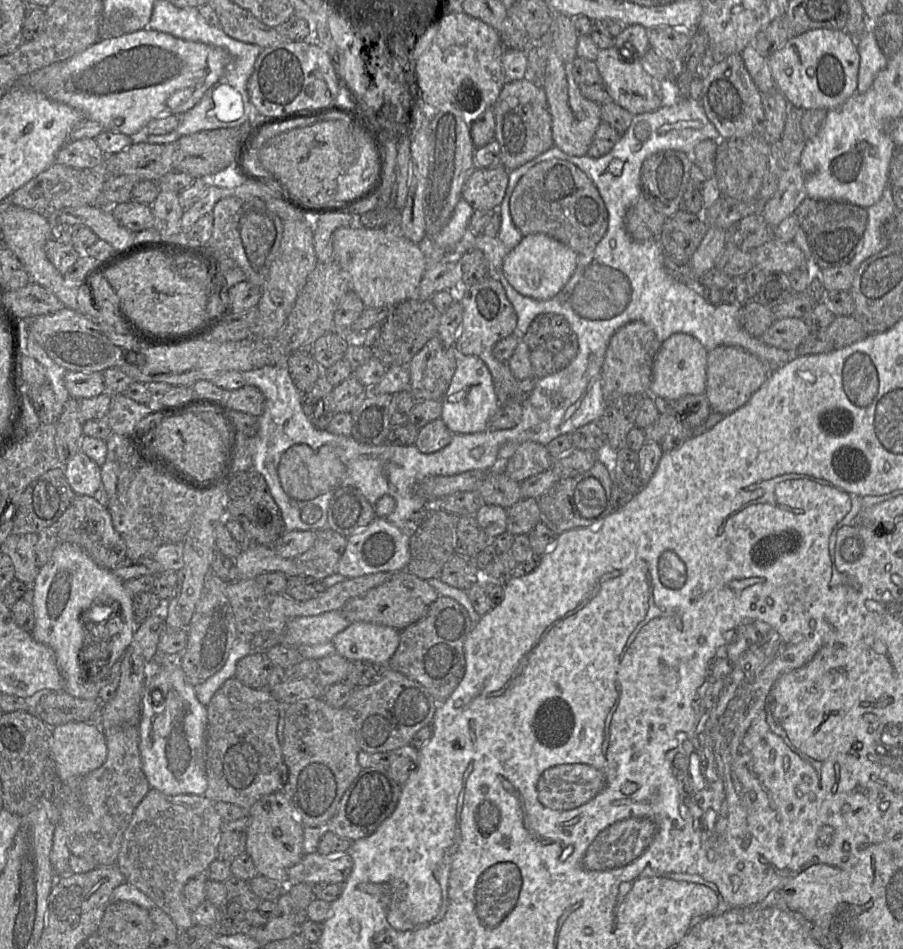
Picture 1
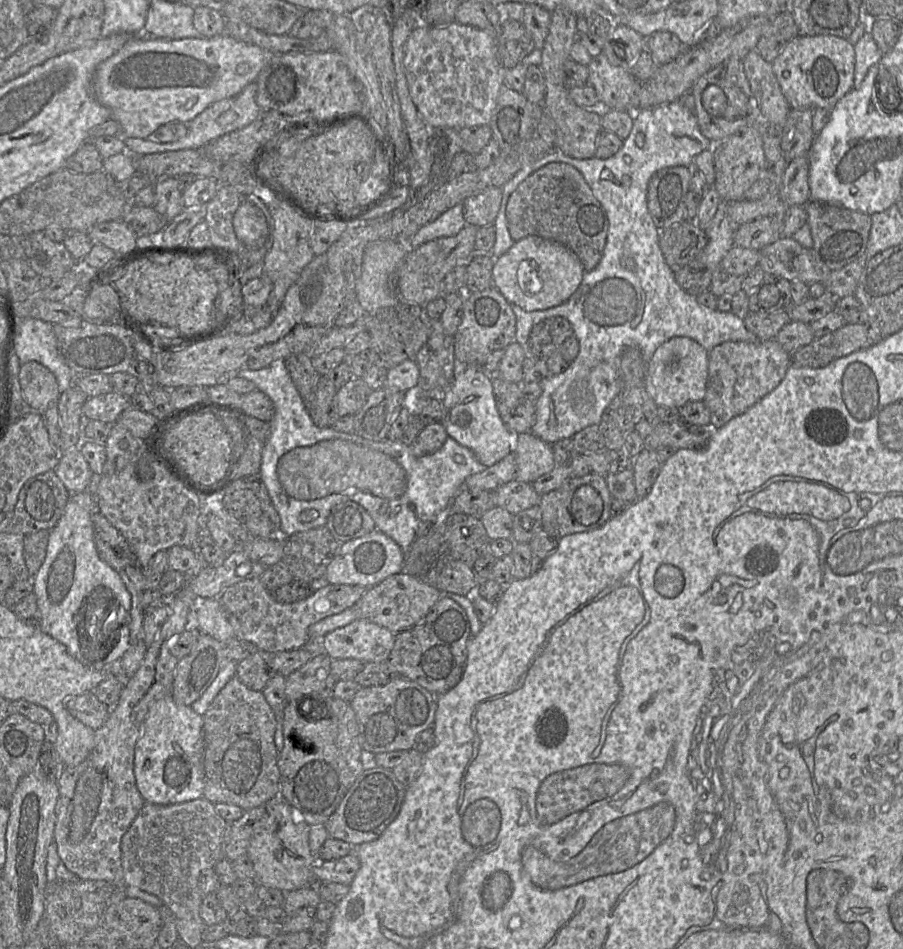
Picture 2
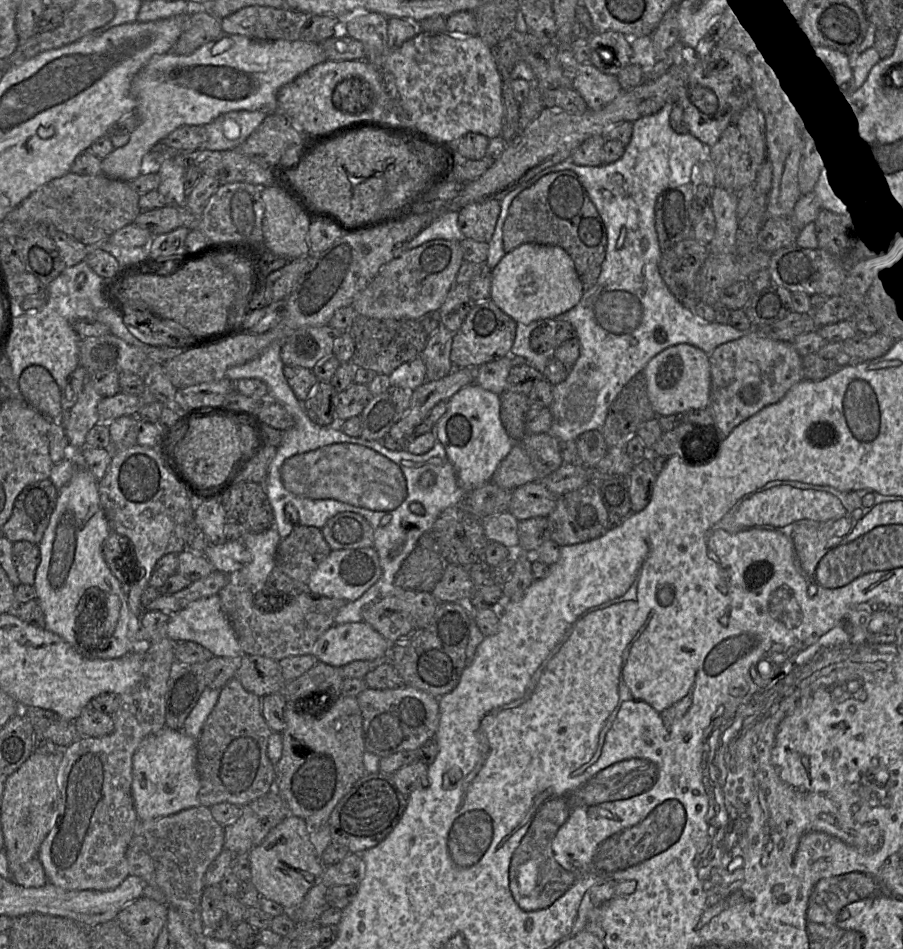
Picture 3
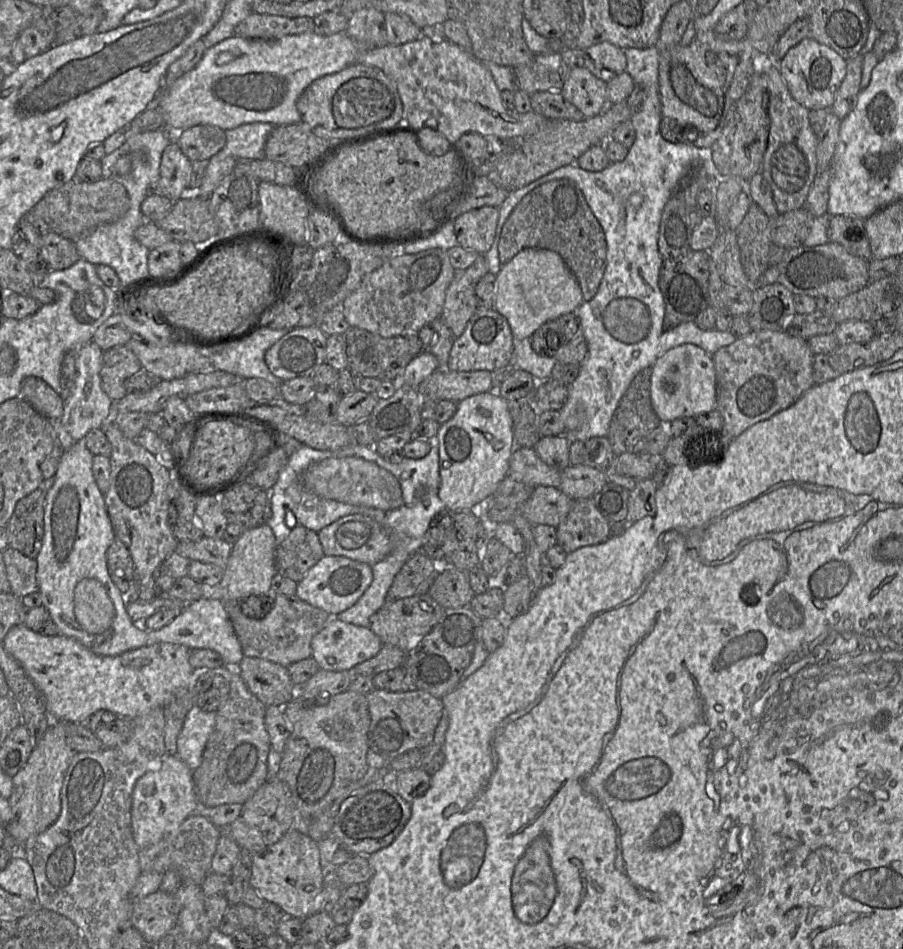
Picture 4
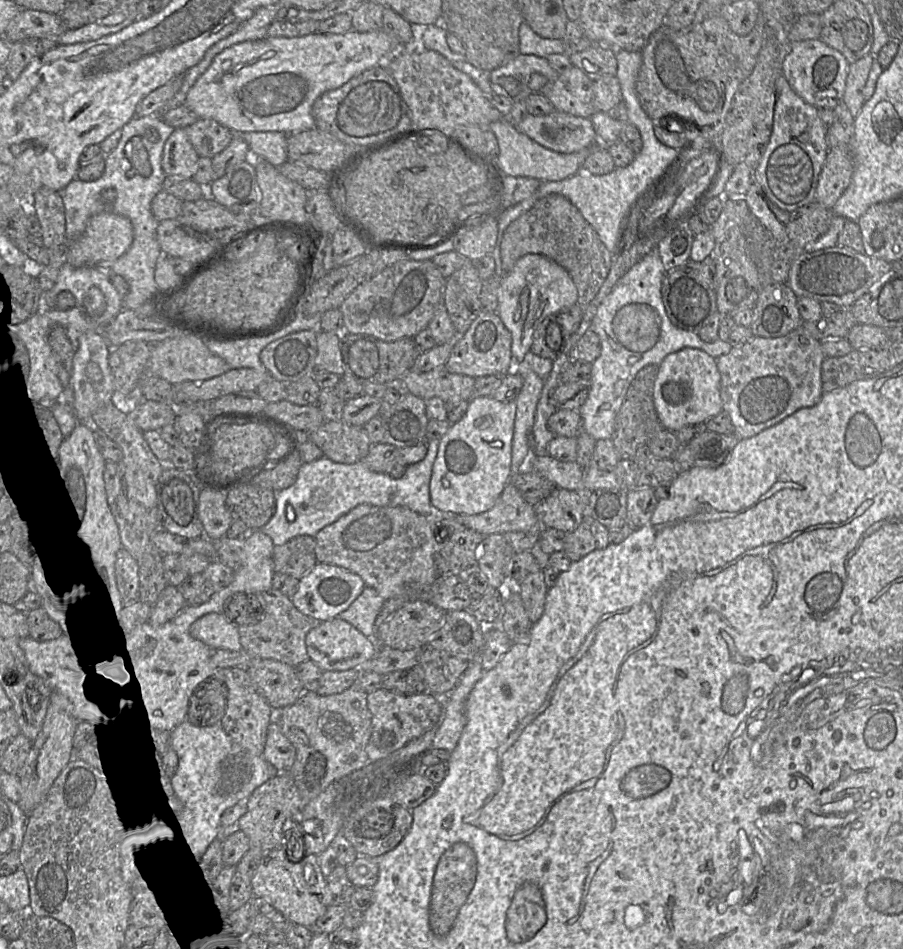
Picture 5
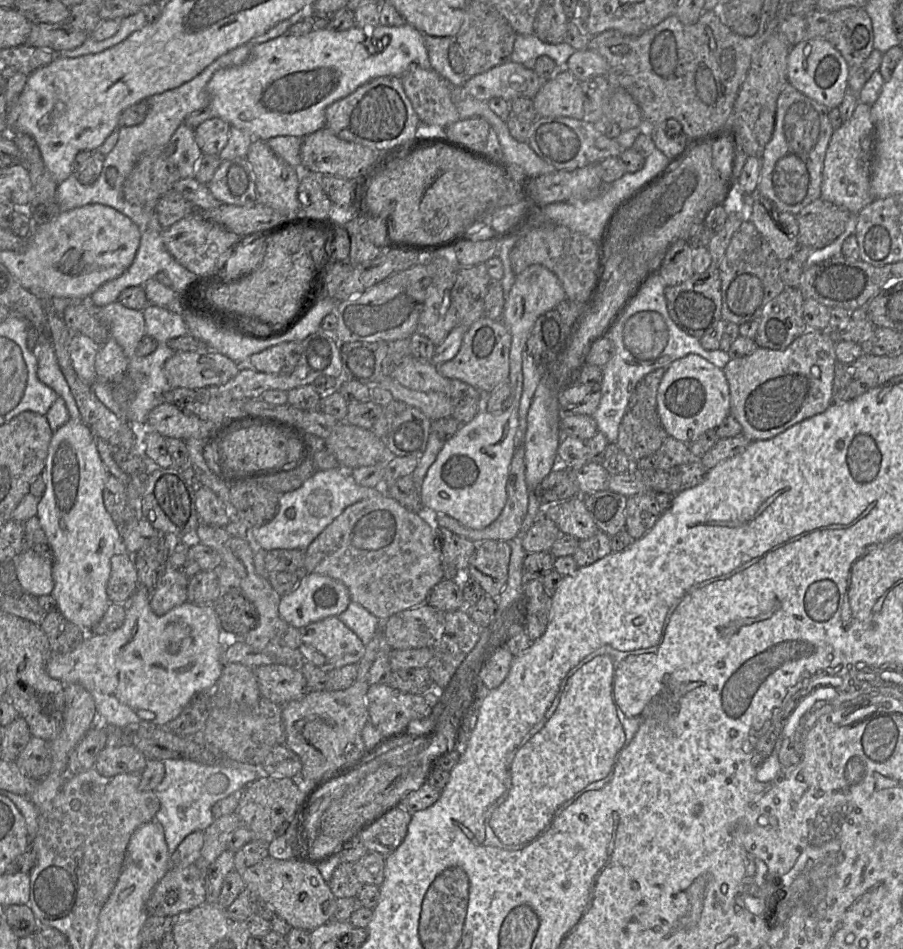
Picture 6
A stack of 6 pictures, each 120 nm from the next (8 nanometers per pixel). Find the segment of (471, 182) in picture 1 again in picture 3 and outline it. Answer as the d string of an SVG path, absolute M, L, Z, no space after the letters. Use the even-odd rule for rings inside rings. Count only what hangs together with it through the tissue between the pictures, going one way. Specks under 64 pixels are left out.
M498 200L475 202L459 210L458 226L465 238L490 242L500 214Z

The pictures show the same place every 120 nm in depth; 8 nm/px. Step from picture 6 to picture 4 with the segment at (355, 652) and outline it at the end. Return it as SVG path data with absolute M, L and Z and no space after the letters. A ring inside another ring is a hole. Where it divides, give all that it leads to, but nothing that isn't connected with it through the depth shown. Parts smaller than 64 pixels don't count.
M331 617L325 626L313 636L310 643L311 657L320 669L327 671L348 671L377 655L382 645L381 640L369 627L345 623L336 617Z

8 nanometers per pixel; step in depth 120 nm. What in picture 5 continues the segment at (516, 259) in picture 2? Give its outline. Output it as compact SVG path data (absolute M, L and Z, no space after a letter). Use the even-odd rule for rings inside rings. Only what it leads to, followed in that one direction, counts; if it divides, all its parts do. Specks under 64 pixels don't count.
M539 254L521 257L500 283L497 314L512 336L511 352L515 366L530 350L534 331L544 318L577 304L577 288L568 272L553 260Z

